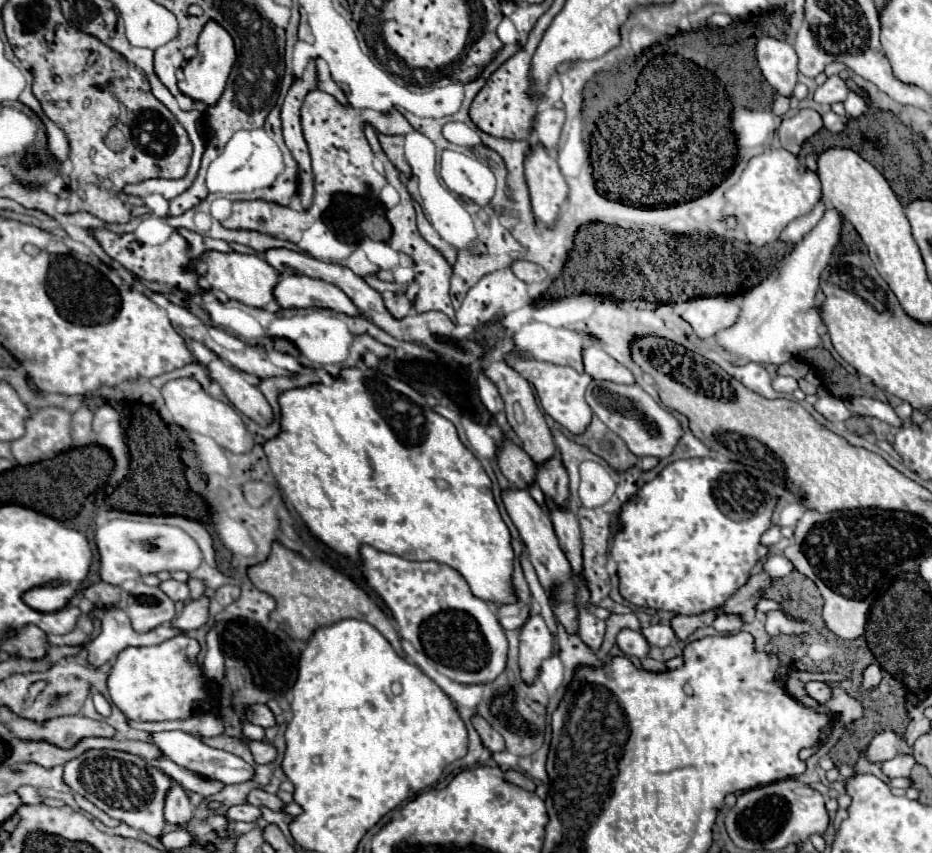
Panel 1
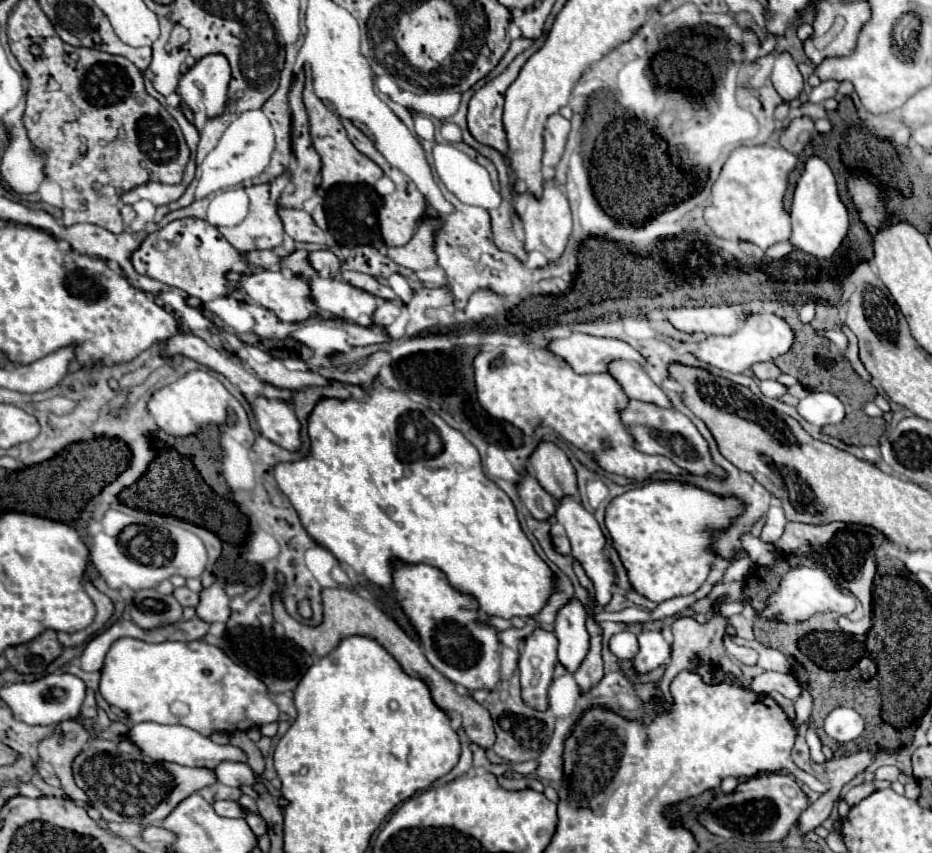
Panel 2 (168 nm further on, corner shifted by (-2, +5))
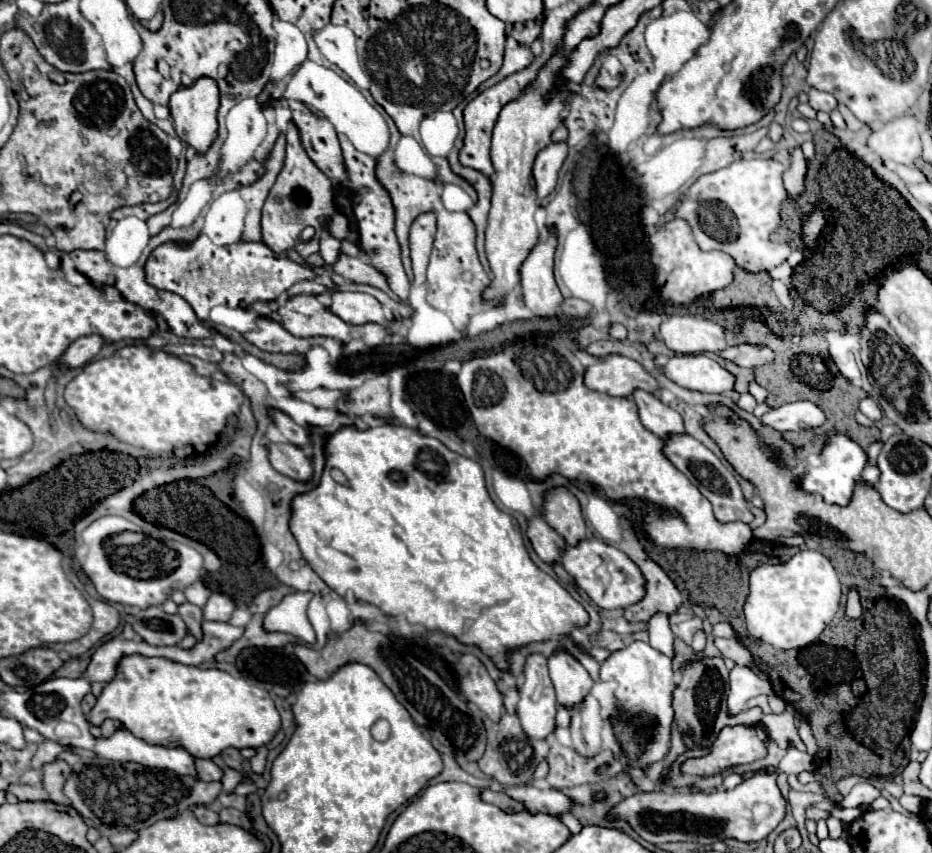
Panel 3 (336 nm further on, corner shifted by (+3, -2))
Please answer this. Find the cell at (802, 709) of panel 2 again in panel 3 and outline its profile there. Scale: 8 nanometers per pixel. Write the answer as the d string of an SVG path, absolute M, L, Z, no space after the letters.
M782 712L782 714L764 714L760 724L766 728L768 738L774 740L778 746L788 748L788 744L794 744L798 750L806 750L806 746L802 744L796 726L794 726L794 716L790 712Z

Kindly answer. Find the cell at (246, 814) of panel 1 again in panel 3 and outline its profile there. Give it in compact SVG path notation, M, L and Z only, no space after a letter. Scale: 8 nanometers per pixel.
M198 806L198 808L194 810L194 814L196 814L196 818L198 818L202 824L220 824L218 814L216 814L214 810L210 810L208 806Z

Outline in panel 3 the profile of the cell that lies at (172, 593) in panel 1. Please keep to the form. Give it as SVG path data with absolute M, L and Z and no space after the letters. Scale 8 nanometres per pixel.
M184 602L178 606L178 616L186 622L188 630L200 640L202 632L200 632L200 624L202 624L202 608L190 604L190 602Z

